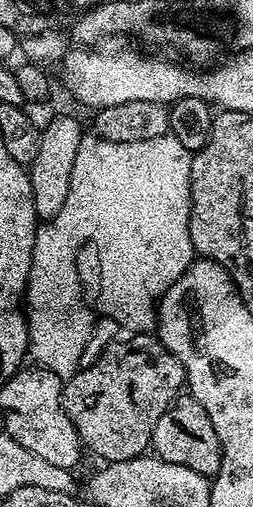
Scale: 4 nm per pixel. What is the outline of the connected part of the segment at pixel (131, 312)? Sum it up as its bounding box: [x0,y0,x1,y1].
[26,135,194,379]

